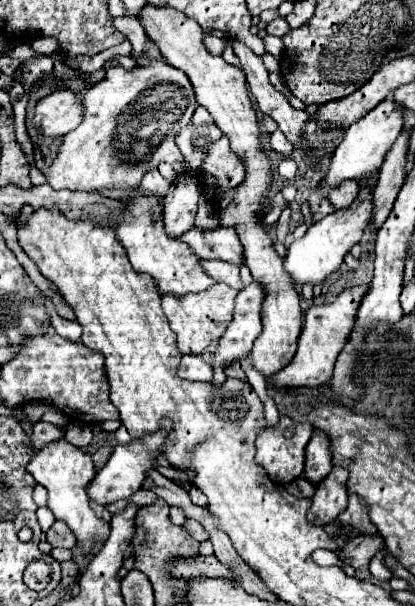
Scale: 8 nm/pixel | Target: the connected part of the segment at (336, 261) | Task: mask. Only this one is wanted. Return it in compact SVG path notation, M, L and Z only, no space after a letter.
M367 178L365 184L361 184L361 196L357 196L357 200L353 200L349 208L335 210L323 220L311 224L307 234L289 246L287 256L285 256L285 270L291 274L293 282L295 284L305 284L305 282L319 284L325 278L329 278L343 264L343 256L357 242L361 242L371 216L373 216L373 194L369 190L369 178Z

